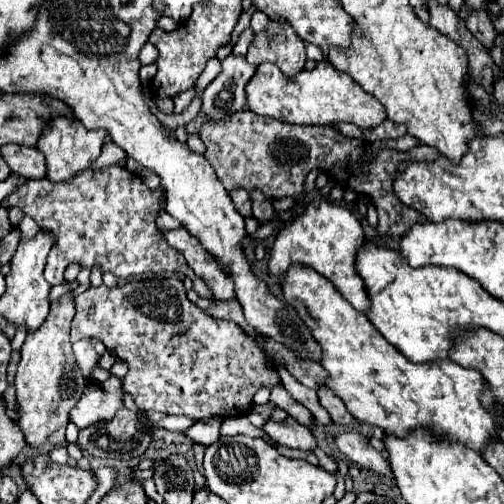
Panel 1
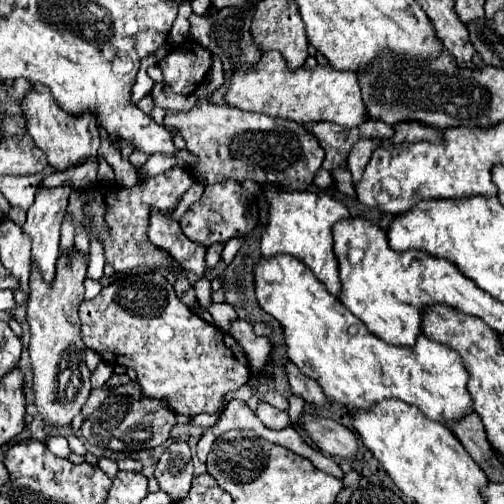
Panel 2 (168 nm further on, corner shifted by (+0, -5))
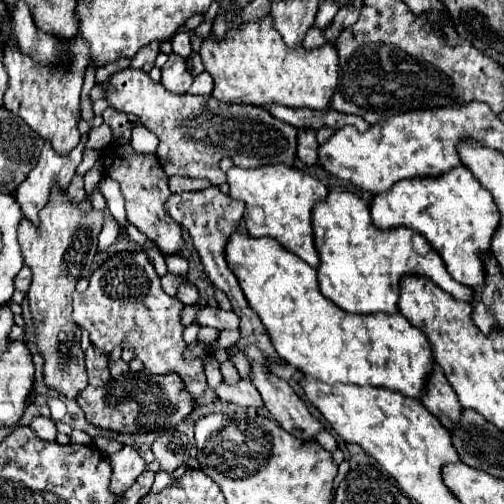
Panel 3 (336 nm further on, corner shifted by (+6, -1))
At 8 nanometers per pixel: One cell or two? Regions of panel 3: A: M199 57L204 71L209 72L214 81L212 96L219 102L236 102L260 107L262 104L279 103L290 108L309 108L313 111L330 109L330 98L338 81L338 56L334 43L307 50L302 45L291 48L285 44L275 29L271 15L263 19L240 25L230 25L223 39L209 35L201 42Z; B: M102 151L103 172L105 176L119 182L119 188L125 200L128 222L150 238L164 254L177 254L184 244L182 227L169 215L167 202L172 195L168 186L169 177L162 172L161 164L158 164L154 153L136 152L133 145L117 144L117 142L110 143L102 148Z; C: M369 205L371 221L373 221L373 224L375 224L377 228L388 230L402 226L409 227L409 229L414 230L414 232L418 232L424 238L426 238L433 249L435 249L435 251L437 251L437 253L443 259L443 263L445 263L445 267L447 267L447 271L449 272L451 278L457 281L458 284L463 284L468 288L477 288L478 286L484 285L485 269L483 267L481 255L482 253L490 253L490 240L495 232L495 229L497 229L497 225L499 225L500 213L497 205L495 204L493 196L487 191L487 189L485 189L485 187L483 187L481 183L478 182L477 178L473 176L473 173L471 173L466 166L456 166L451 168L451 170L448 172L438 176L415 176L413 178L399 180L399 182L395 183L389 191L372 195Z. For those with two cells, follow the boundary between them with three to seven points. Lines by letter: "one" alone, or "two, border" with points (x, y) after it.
A: one
B: one
C: one

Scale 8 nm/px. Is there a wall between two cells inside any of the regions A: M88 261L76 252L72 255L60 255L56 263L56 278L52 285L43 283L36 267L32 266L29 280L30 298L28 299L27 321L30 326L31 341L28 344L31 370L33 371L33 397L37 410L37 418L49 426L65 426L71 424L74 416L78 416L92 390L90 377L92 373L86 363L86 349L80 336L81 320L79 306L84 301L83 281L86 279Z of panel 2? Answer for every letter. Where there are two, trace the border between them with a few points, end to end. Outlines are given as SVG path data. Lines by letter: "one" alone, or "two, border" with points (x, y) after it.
A: one

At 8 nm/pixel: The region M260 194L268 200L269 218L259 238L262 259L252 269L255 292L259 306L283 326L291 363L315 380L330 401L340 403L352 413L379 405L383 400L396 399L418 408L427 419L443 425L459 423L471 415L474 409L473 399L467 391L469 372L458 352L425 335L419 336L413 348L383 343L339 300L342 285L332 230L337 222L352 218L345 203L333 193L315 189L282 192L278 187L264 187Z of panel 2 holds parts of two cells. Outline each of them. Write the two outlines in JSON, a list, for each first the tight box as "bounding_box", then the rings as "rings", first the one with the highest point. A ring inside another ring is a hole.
[{"bounding_box":[260,187,352,297],"rings":[[[264,187],[260,194],[266,196],[269,205],[269,218],[260,234],[262,257],[272,258],[278,254],[288,254],[304,262],[316,278],[323,282],[329,294],[339,297],[341,294],[341,277],[339,263],[334,254],[333,226],[337,222],[352,218],[335,194],[311,189],[304,192],[282,192],[278,187]]]},{"bounding_box":[252,254,474,425],"rings":[[[278,254],[268,259],[262,257],[254,264],[252,271],[259,306],[283,326],[288,358],[302,374],[319,384],[330,401],[340,403],[353,413],[379,405],[383,400],[402,400],[418,408],[427,419],[443,425],[459,423],[474,412],[473,399],[467,391],[469,372],[458,352],[427,339],[425,335],[419,336],[413,348],[383,343],[383,340],[368,331],[357,316],[349,312],[339,297],[329,294],[323,282],[316,278],[304,262],[288,254]]]}]

